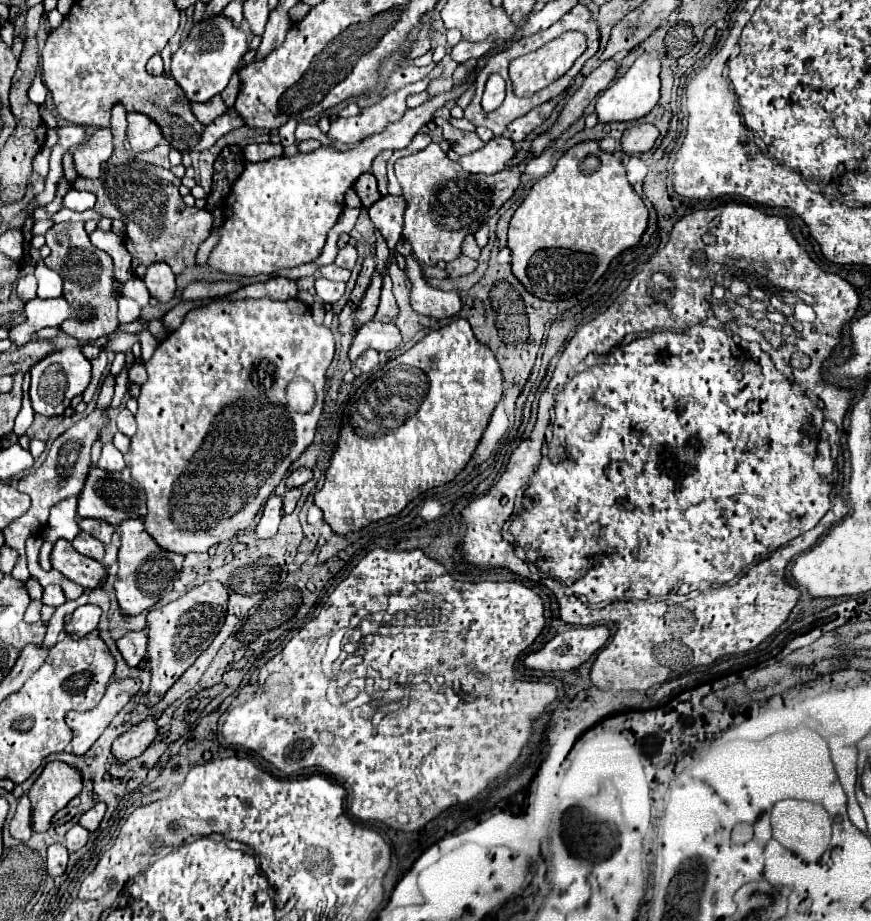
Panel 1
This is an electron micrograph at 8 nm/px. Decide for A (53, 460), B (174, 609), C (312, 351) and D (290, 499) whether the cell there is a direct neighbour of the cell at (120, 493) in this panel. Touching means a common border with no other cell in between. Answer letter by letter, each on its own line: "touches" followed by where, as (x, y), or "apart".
A: touches (85, 479)
B: apart
C: touches (142, 487)
D: apart

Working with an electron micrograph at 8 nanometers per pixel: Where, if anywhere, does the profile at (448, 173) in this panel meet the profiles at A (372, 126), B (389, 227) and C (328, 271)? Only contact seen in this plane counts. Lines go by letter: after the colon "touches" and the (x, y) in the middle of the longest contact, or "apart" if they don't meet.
A: apart
B: touches (403, 214)
C: apart

